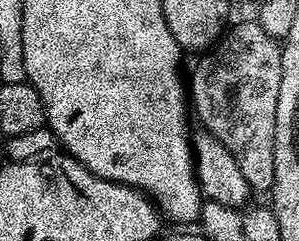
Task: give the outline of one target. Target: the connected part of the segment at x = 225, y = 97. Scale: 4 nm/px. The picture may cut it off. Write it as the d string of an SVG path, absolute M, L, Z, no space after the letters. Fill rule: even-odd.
M258 20L239 21L235 26L233 25L200 56L203 58L196 63L191 77L189 73L189 101L193 106L194 116L196 113L199 116L200 123L203 124L200 126L206 132L212 133L225 147L225 151L229 151L229 155L233 155L233 159L237 159L237 167L241 167L241 175L245 175L245 183L249 183L249 187L256 194L263 193L263 195L267 195L270 194L271 188L275 186L275 128L277 127L277 95L281 95L281 55L283 54L283 47L276 38L269 35L269 31L265 31L265 27L259 25Z

